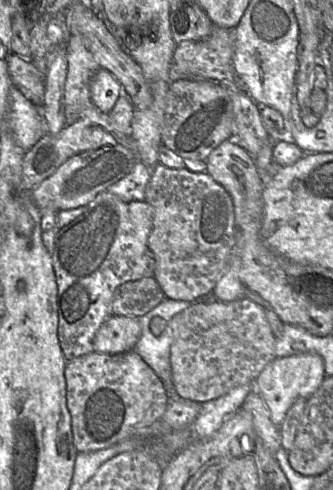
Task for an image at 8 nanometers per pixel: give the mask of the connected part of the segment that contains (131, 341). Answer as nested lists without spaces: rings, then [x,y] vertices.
[[[111,316],[95,334],[94,351],[104,354],[122,354],[134,350],[141,336],[138,318]]]

